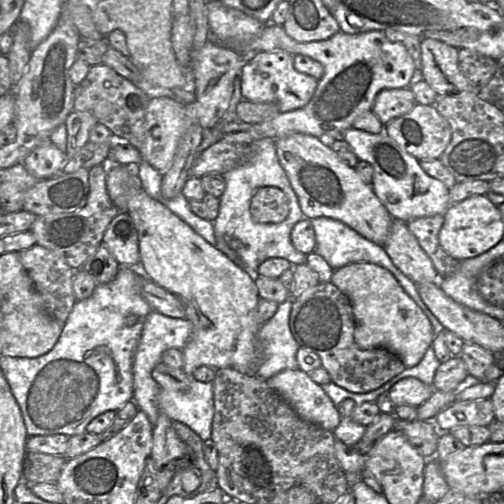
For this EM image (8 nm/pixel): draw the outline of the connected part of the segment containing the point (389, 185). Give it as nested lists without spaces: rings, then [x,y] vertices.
[[[351,127],[344,132],[342,140],[350,145],[359,160],[366,161],[373,167],[372,189],[393,219],[409,222],[416,218],[444,215],[449,208],[449,189],[444,183],[429,176],[421,168],[420,161],[402,149],[384,131],[371,134]]]

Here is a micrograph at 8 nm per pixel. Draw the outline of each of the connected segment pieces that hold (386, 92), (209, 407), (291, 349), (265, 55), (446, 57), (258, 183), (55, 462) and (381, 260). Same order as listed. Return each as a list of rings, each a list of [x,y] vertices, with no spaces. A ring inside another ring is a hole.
[[[407,88],[384,89],[380,91],[372,105],[372,112],[383,125],[408,113],[415,106],[414,94]]]
[[[194,377],[185,391],[161,389],[158,396],[159,414],[167,415],[191,428],[206,441],[212,436],[214,389],[212,382],[200,382]]]
[[[289,297],[280,303],[274,316],[259,329],[257,339],[261,361],[255,375],[263,380],[285,369],[298,369],[296,354],[300,346],[289,326],[293,301],[294,299]]]
[[[283,50],[259,51],[251,54],[240,72],[243,99],[274,104],[282,113],[304,107],[312,98],[317,84],[316,78],[297,71],[293,55]]]
[[[421,40],[420,78],[438,97],[460,92],[478,93],[480,87],[467,80],[459,68],[458,51],[459,49],[438,40]]]
[[[262,138],[250,144],[250,158],[231,169],[224,175],[226,188],[220,199],[219,212],[212,222],[215,237],[226,236],[228,239],[238,239],[243,247],[236,250],[242,266],[255,280],[259,275],[257,269],[261,263],[270,258],[285,258],[293,266],[306,263],[307,255],[296,250],[291,242],[291,231],[295,224],[304,218],[290,181],[281,167],[277,154],[275,139]],[[266,186],[281,189],[288,198],[289,214],[278,224],[261,224],[255,222],[250,214],[250,203],[254,192]]]
[[[27,451],[23,461],[23,480],[29,484],[57,482],[67,460],[63,455]]]
[[[328,217],[311,219],[316,236],[315,252],[322,256],[334,269],[341,268],[351,263],[364,262],[372,263],[387,269],[399,282],[404,291],[414,300],[429,319],[435,334],[441,333],[444,329],[439,320],[432,314],[429,308],[423,303],[417,291],[417,284],[405,276],[392,262],[387,255],[384,246],[376,244],[357,233],[346,224]]]

